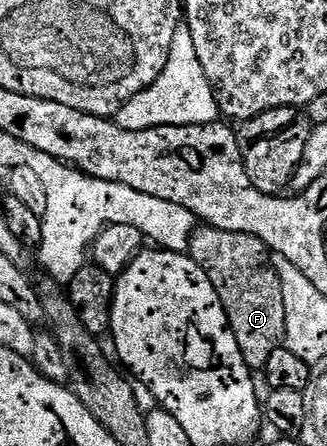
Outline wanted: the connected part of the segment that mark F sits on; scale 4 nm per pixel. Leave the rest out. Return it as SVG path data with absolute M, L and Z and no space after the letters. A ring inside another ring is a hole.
M198 226L193 229L193 236L189 240L188 255L205 271L207 278L211 278L225 307L229 327L233 329L243 350L243 358L249 363L250 369L264 369L269 359L282 347L287 315L287 291L285 292L284 286L281 285L280 274L273 269L274 257L271 255L271 249L260 238L246 232L228 232L222 228Z

